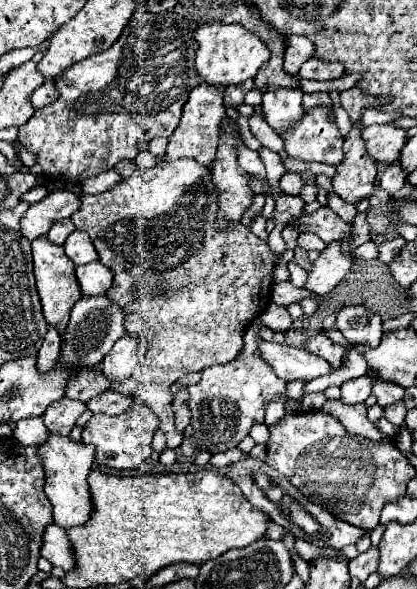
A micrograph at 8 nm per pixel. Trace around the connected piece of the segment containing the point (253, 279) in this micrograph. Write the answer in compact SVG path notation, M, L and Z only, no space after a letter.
M179 159L179 161L173 161L173 163L163 163L163 165L155 165L151 169L137 169L129 179L123 179L117 187L105 191L105 193L99 193L99 195L83 195L81 197L81 207L77 213L73 213L71 221L73 225L79 229L79 231L87 231L97 253L99 253L99 261L103 265L107 265L111 271L113 271L113 285L111 289L107 291L107 297L111 299L113 305L119 305L125 313L125 331L129 335L137 335L139 339L147 339L149 343L149 351L147 355L143 357L143 363L141 363L141 369L147 371L147 379L139 379L141 381L141 399L155 411L155 415L159 417L161 425L159 429L165 431L167 435L167 447L173 447L177 449L183 441L183 435L179 435L173 427L173 421L175 421L175 413L173 413L173 407L171 407L171 395L169 395L169 385L173 381L177 381L179 377L185 377L189 373L199 373L203 371L205 367L209 365L215 365L215 363L229 363L237 357L237 353L241 351L241 345L243 345L243 333L245 329L249 327L251 319L257 321L269 301L271 301L271 285L273 285L273 269L275 269L275 259L277 255L271 251L269 243L259 239L257 235L251 233L249 227L245 227L241 221L237 223L231 223L227 225L225 229L217 229L217 211L219 211L219 191L215 189L215 183L211 181L211 171L203 165L199 165L197 161L191 161L191 159Z

